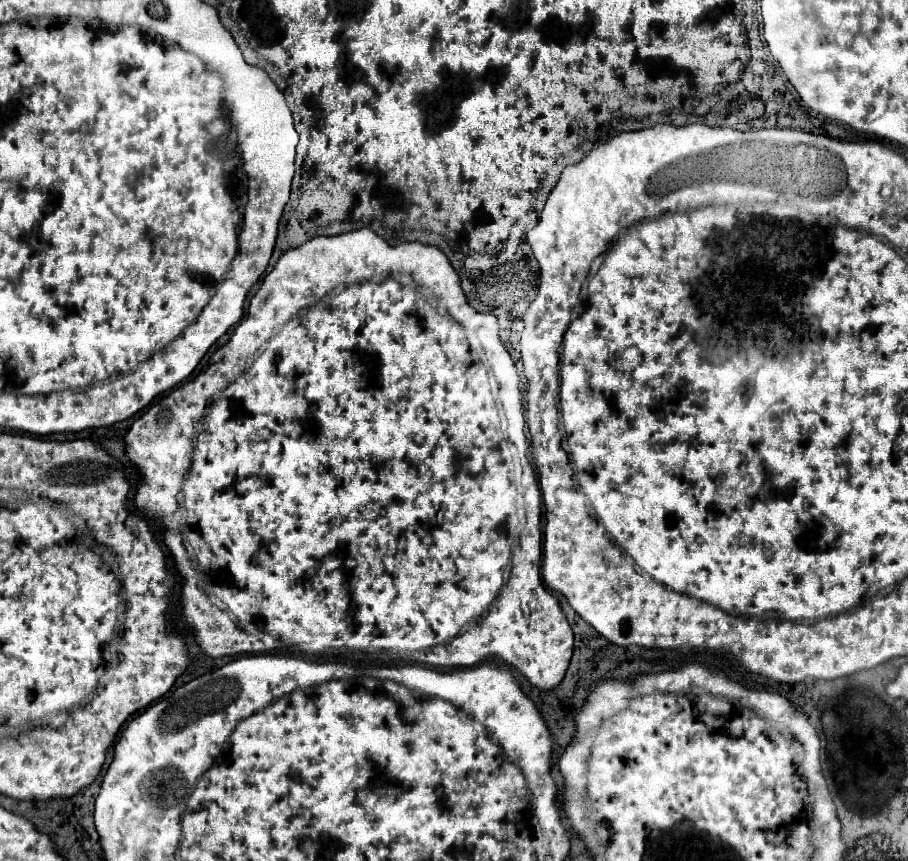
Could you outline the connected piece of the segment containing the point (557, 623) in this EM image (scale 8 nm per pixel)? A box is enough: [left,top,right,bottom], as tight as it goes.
[125,228,573,690]

